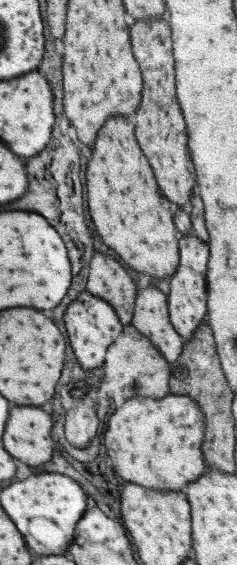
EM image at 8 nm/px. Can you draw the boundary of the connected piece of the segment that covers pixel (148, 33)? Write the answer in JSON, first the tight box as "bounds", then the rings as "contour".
{"bounds":[129,17,196,207],"contour":[[[161,17],[135,21],[129,29],[129,39],[143,77],[141,103],[135,111],[135,139],[153,169],[161,193],[177,206],[188,207],[196,183],[195,171],[187,149],[185,122],[176,101],[169,24]]]}

